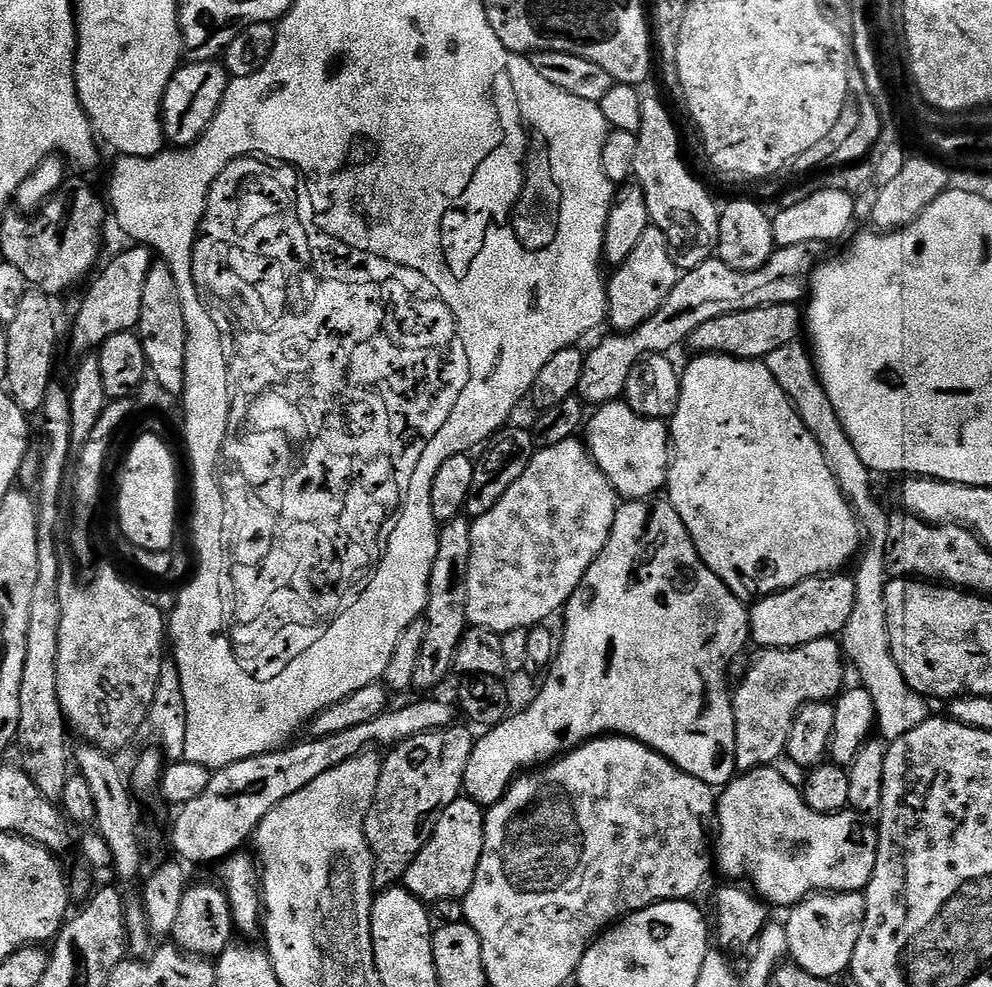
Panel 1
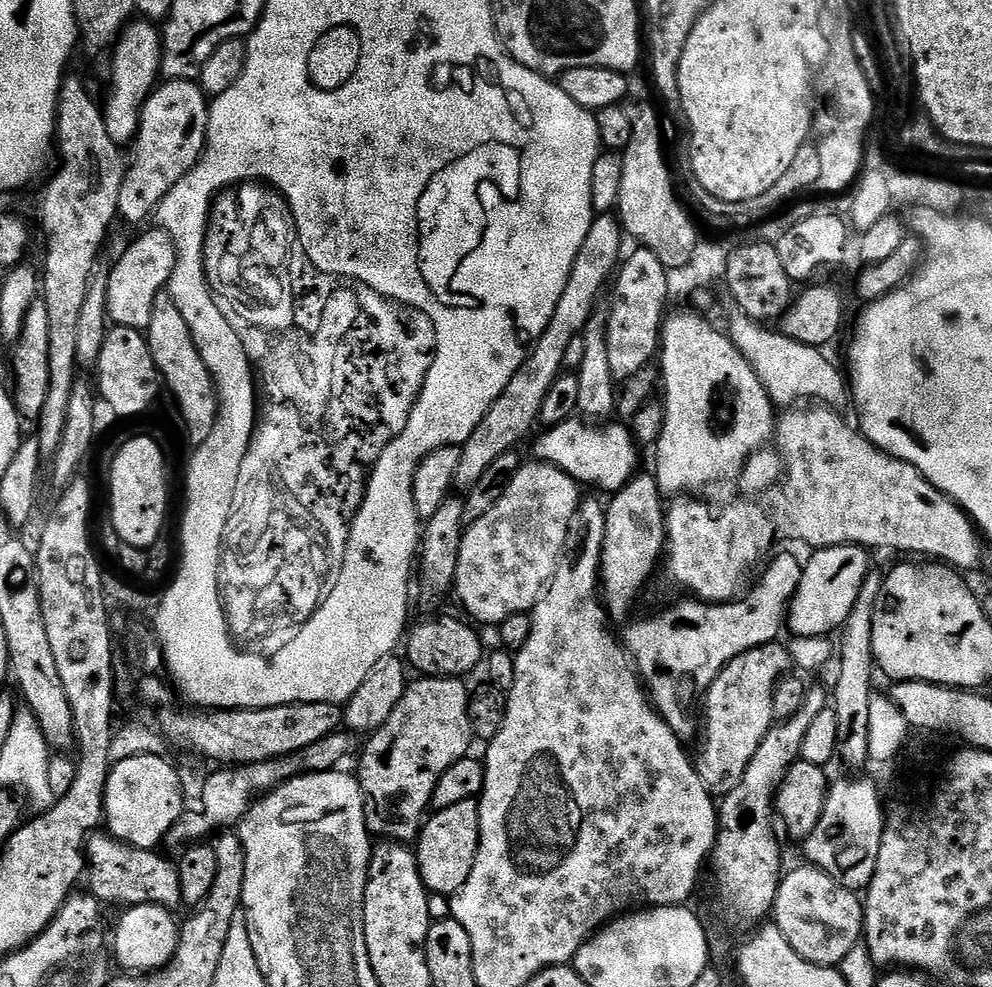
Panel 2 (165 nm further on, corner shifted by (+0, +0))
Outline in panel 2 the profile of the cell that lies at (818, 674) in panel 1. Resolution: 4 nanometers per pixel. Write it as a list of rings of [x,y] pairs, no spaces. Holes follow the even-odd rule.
[[[780,642],[763,644],[734,658],[714,678],[702,701],[702,740],[700,757],[694,763],[702,778],[702,786],[714,798],[723,798],[742,782],[750,758],[762,746],[762,738],[774,723],[774,690],[776,684],[793,671],[792,656]]]

